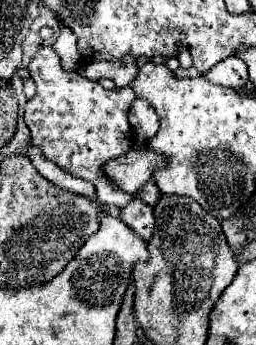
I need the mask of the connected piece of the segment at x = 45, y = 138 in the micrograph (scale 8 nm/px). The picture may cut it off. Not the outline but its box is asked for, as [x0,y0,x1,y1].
[24,47,136,207]

